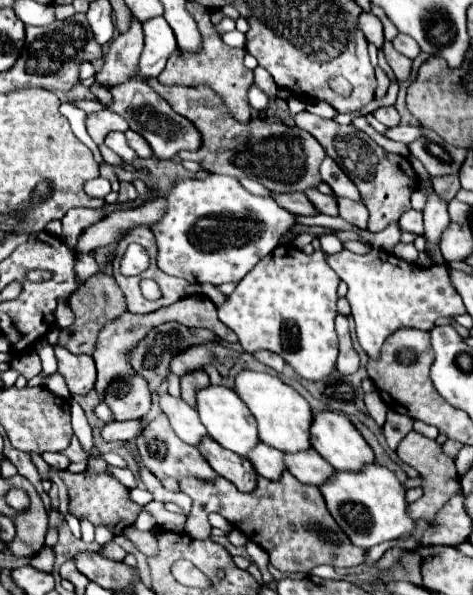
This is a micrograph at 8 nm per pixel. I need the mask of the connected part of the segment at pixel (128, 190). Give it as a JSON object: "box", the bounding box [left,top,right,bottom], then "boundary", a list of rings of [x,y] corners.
{"box":[116,181,138,203],"boundary":[[[122,181],[122,183],[120,183],[120,193],[118,193],[118,201],[116,201],[116,203],[130,203],[130,201],[136,201],[136,199],[138,199],[138,193],[136,193],[134,185]]]}

